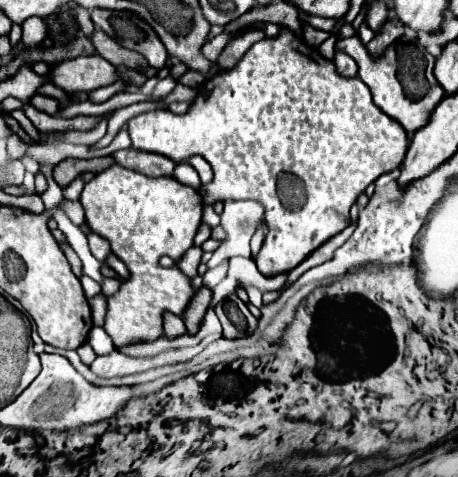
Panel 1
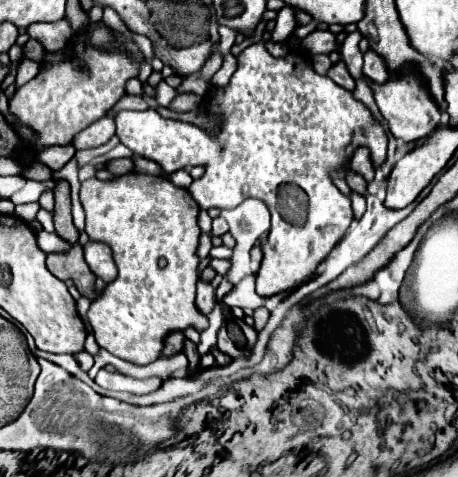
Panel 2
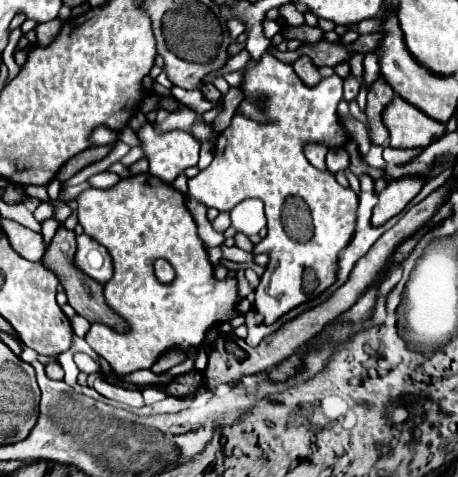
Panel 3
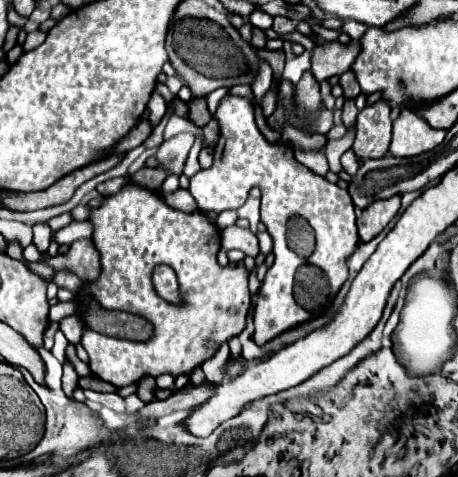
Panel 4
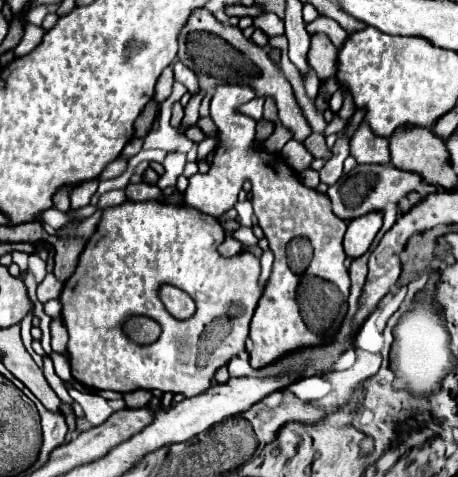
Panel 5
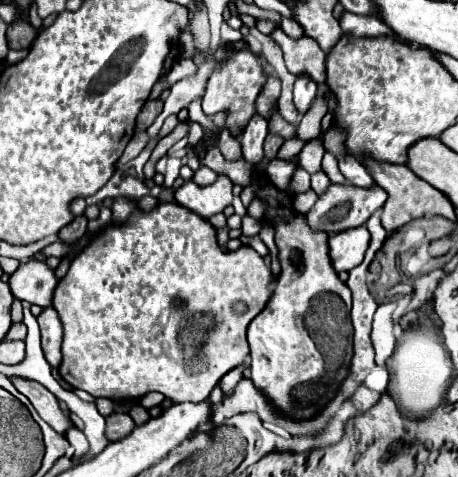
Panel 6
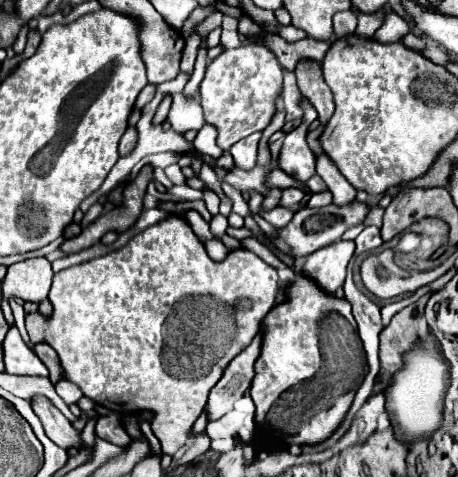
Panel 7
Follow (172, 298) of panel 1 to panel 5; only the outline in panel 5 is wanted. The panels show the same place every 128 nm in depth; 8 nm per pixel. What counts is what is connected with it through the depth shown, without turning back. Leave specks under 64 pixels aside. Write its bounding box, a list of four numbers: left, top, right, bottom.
[60,202,262,398]

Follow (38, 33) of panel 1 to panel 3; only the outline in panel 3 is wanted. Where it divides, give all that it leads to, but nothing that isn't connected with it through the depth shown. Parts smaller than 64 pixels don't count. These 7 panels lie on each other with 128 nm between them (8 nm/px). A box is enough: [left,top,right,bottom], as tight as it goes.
[36,20,62,46]

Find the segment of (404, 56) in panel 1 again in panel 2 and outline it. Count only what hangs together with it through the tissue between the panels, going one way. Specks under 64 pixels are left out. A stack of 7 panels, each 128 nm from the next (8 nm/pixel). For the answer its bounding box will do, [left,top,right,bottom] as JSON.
[302,30,440,142]

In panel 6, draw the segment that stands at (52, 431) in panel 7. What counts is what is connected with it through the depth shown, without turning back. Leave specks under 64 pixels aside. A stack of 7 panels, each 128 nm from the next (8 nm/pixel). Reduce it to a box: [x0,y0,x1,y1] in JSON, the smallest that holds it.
[12,380,72,434]

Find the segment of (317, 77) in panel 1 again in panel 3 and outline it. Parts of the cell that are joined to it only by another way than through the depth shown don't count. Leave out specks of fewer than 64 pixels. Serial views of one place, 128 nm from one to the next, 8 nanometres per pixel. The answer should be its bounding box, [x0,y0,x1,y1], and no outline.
[146,54,358,324]

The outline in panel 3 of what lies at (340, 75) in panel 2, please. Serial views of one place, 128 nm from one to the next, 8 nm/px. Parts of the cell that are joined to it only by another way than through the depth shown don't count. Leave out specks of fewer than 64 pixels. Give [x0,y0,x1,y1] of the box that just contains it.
[344,76,360,102]

